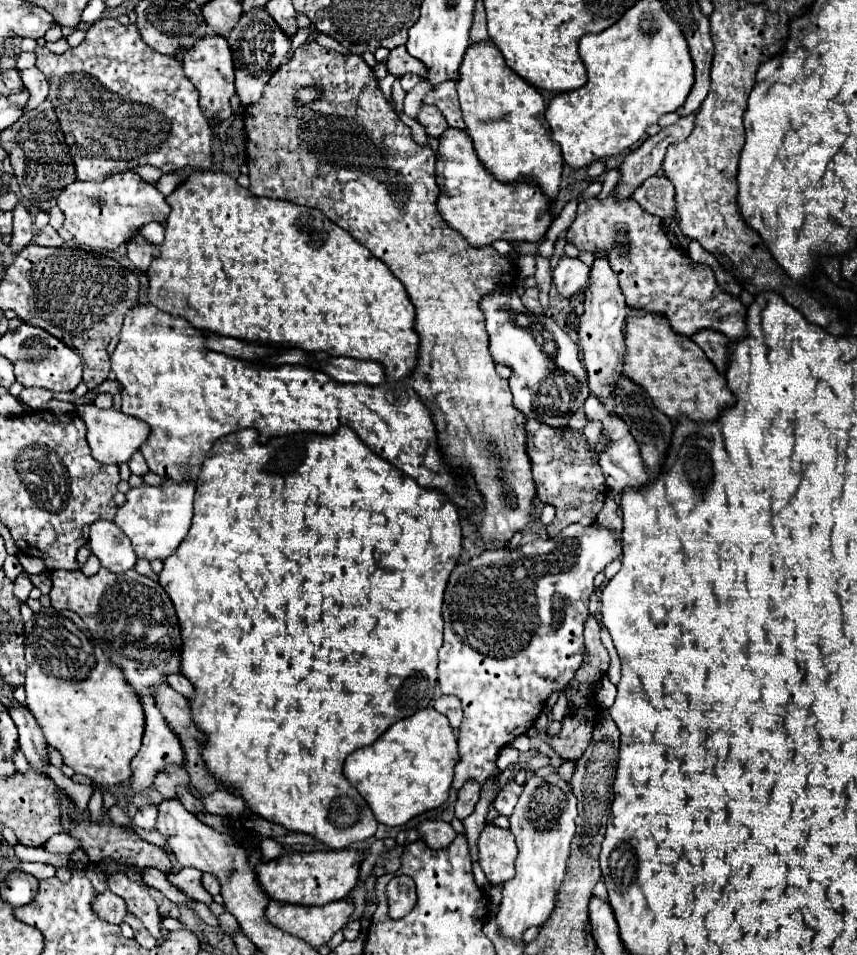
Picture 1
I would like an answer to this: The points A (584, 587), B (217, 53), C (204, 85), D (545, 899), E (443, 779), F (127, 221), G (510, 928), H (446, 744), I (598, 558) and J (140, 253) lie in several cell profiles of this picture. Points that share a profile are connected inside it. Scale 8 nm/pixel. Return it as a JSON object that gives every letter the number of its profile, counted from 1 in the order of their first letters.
{"A":1,"B":2,"C":2,"D":3,"E":4,"F":5,"G":3,"H":4,"I":1,"J":6}

